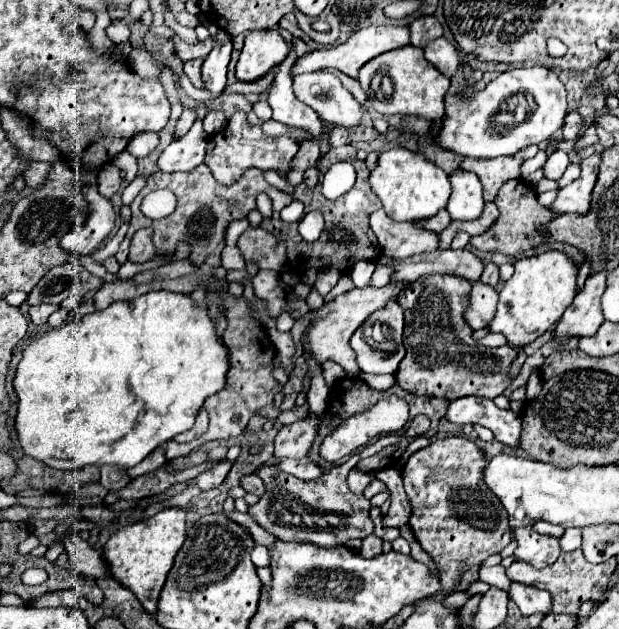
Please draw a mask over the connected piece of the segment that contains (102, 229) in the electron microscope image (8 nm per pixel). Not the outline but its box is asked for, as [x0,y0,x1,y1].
[60,184,116,256]

